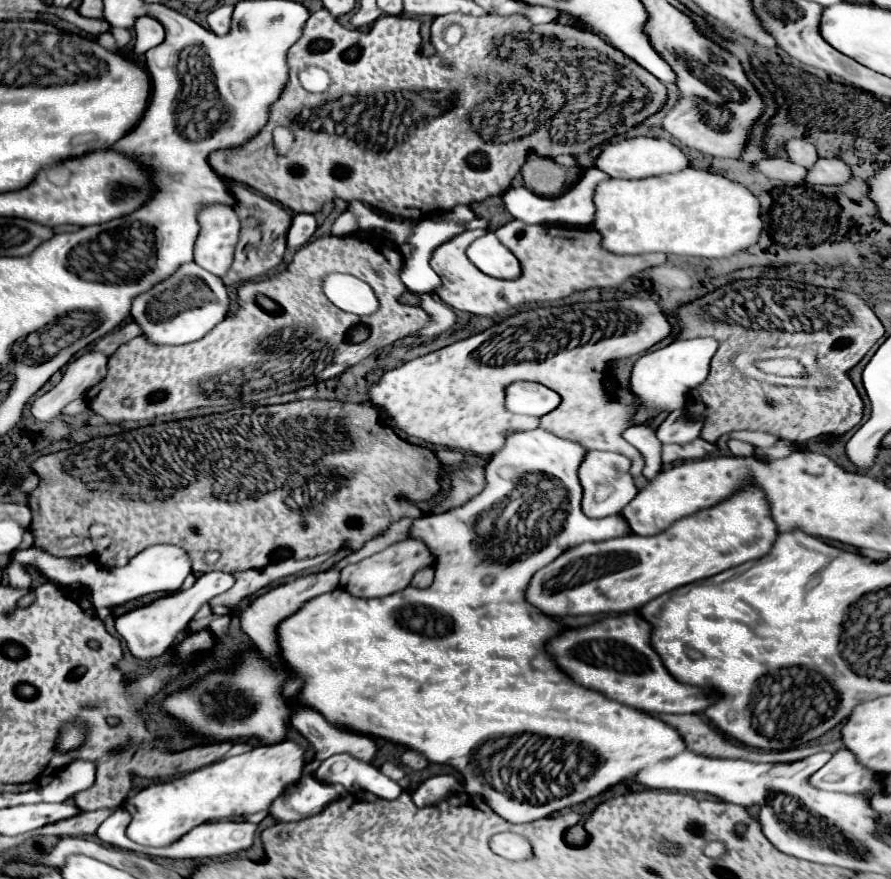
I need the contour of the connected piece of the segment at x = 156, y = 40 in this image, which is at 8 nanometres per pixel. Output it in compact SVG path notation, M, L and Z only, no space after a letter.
M139 17L137 23L135 23L135 33L137 33L135 51L139 55L143 55L149 49L157 47L165 39L165 29L155 19L151 19L151 17Z

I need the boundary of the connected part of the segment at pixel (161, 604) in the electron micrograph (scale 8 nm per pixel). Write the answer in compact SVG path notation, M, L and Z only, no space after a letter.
M223 571L205 573L195 581L195 585L191 589L167 595L167 597L157 599L141 609L135 609L131 613L117 617L115 627L117 627L119 635L125 639L133 657L137 657L139 661L153 661L153 659L161 657L177 641L177 637L185 631L185 625L191 621L191 617L199 611L199 607L203 603L225 593L233 585L235 585L235 577L231 573L223 573Z

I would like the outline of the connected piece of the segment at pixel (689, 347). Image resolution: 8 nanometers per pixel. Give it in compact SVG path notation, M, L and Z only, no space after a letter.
M709 337L673 341L671 345L645 353L631 369L629 389L641 401L643 409L655 409L655 413L671 413L685 403L685 395L701 385L709 373L709 361L717 351L717 341Z

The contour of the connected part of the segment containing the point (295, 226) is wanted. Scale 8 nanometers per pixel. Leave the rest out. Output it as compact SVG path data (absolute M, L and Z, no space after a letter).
M295 215L291 229L287 233L287 245L293 249L303 247L311 239L315 229L317 229L317 223L313 215Z

